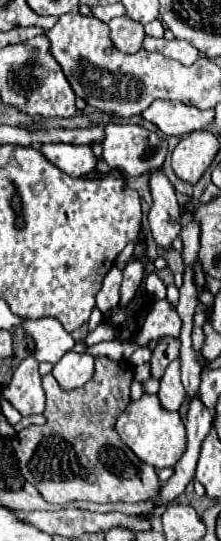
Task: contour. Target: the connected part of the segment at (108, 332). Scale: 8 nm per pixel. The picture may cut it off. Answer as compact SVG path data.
M102 322L102 324L98 324L98 326L88 334L86 344L98 344L98 342L104 342L104 340L112 340L114 336L116 336L116 328L110 326L110 324L106 324L106 322Z

